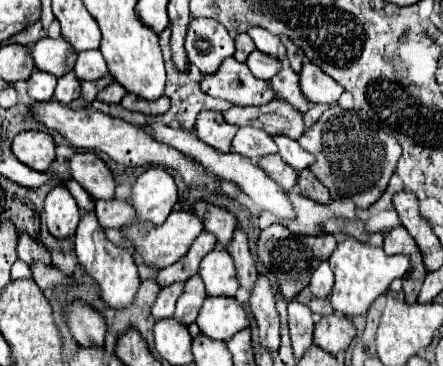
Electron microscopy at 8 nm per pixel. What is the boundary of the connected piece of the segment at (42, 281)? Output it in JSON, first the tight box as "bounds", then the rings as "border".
{"bounds":[31,262,71,290],"border":[[[35,262],[35,264],[31,266],[31,272],[33,272],[35,284],[37,284],[41,290],[45,290],[45,288],[49,288],[49,286],[55,286],[55,284],[71,286],[71,278],[63,276],[63,274],[61,274],[57,268],[53,268],[53,266],[45,266],[45,264],[41,264],[41,262]]]}

